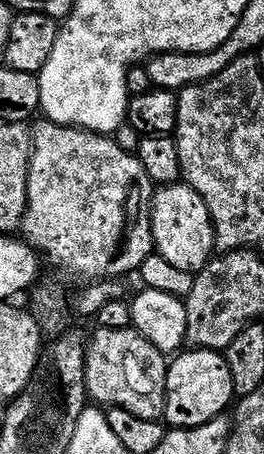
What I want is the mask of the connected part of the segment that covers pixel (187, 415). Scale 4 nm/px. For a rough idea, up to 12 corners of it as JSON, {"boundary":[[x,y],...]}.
{"boundary":[[224,353],[169,362],[164,421],[199,428],[235,402]]}

